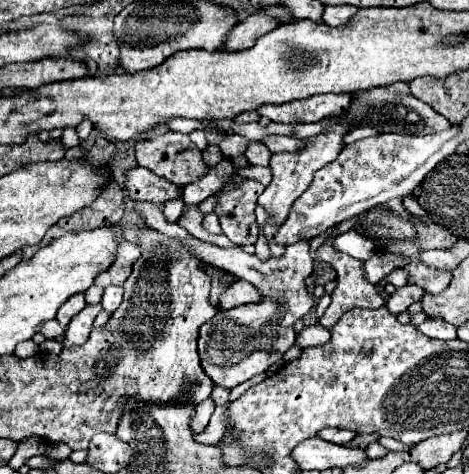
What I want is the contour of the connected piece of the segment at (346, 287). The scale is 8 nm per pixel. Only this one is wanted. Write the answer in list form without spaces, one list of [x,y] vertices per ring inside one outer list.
[[[321,245],[317,255],[321,261],[329,263],[337,271],[337,287],[331,293],[331,305],[327,307],[325,315],[319,321],[323,327],[331,329],[349,309],[383,307],[383,297],[363,275],[363,261],[347,257],[335,251],[331,245]]]

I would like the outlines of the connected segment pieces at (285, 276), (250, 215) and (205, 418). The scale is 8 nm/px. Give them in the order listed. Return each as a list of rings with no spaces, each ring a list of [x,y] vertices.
[[[135,201],[135,211],[139,211],[145,223],[151,225],[153,229],[183,241],[183,247],[193,257],[197,257],[203,265],[233,271],[233,275],[239,279],[253,279],[253,285],[259,289],[263,297],[259,303],[253,303],[253,305],[241,305],[229,311],[219,309],[217,315],[211,321],[203,323],[203,327],[199,329],[201,367],[211,377],[211,381],[219,387],[233,389],[241,385],[243,381],[251,379],[253,375],[263,373],[267,371],[267,367],[281,361],[287,349],[291,349],[295,343],[295,331],[293,331],[295,321],[307,315],[309,309],[315,305],[313,297],[309,295],[305,287],[305,279],[313,273],[313,261],[309,255],[309,239],[297,241],[295,245],[293,243],[287,245],[283,259],[271,257],[269,261],[263,263],[255,255],[245,253],[239,247],[217,247],[217,245],[195,239],[177,223],[167,223],[163,217],[161,205]]]
[[[235,173],[227,177],[221,191],[217,193],[215,215],[219,217],[223,233],[239,247],[253,245],[259,237],[259,227],[255,221],[257,197],[265,187],[255,179],[243,179]]]
[[[205,399],[201,401],[197,407],[195,407],[195,417],[193,417],[193,433],[201,433],[205,431],[211,415],[215,411],[215,403],[211,399]]]

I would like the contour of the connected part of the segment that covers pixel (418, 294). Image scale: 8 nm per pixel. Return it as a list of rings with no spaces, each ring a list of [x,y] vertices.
[[[405,285],[405,287],[397,289],[397,291],[387,299],[387,305],[385,305],[385,307],[389,309],[389,313],[399,315],[399,313],[407,311],[411,303],[421,301],[421,299],[423,299],[423,289],[419,289],[417,285]]]

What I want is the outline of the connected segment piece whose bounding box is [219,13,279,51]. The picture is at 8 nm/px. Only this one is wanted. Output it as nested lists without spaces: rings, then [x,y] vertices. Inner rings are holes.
[[[253,13],[247,19],[239,21],[225,37],[223,45],[219,47],[219,51],[243,51],[243,49],[251,49],[255,45],[255,41],[269,33],[271,29],[275,29],[279,23],[271,17],[267,17],[265,13]]]

